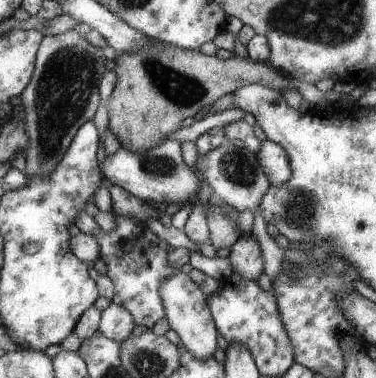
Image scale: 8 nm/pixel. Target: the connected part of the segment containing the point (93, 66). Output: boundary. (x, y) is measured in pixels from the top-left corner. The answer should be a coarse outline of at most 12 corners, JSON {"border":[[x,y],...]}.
{"border":[[42,36],[25,111],[28,177],[49,175],[92,119],[101,48]]}

